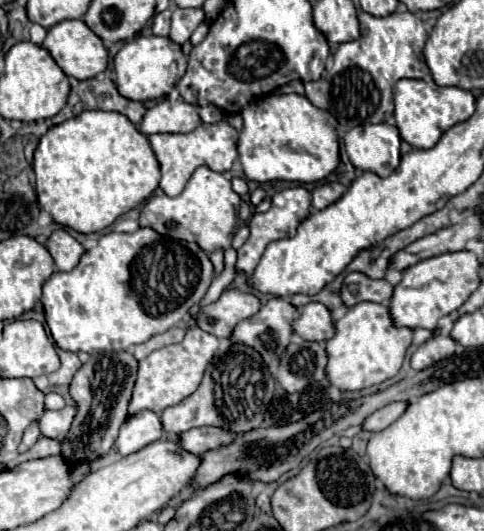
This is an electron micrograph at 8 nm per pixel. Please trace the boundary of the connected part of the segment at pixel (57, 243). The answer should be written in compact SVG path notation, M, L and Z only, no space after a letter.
M65 229L53 231L51 237L47 239L45 247L53 257L57 271L71 271L79 263L81 255L85 251L83 245L77 239L73 239Z

